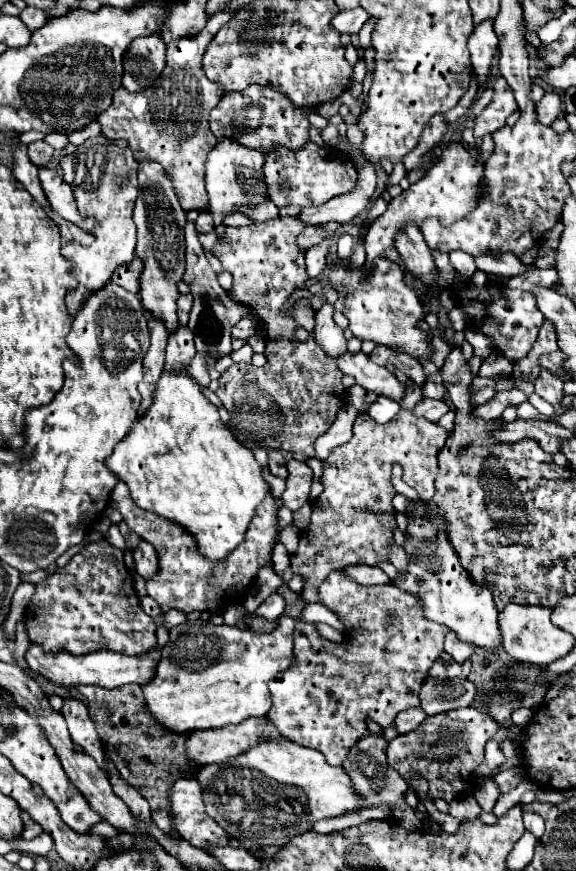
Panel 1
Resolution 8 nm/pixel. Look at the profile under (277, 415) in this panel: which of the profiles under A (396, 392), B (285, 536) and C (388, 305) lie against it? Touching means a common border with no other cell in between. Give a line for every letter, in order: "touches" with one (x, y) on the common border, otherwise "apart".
A: touches (337, 366)
B: apart
C: apart

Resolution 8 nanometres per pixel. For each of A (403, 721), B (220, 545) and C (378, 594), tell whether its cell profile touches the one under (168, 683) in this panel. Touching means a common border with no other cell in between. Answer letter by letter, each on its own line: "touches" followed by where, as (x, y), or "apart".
A: apart
B: apart
C: touches (292, 638)

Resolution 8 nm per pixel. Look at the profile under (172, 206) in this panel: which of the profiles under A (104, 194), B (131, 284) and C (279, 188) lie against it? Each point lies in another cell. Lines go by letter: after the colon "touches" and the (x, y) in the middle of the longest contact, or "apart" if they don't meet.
A: touches (133, 209)
B: touches (141, 273)
C: apart

